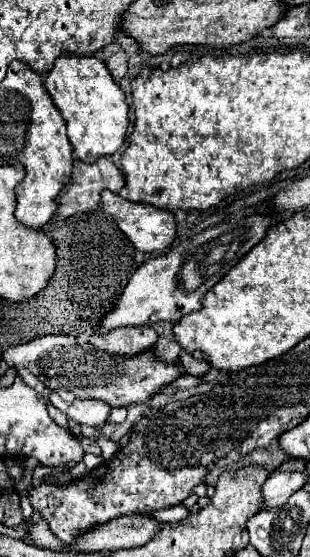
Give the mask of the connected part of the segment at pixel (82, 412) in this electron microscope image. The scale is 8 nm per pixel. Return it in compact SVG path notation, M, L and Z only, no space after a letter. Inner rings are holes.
M51 391L49 396L50 403L68 415L68 419L72 419L74 423L84 423L84 425L102 425L108 415L110 415L110 407L106 403L100 401L82 401L82 399L74 399L71 403L63 401L56 391Z

